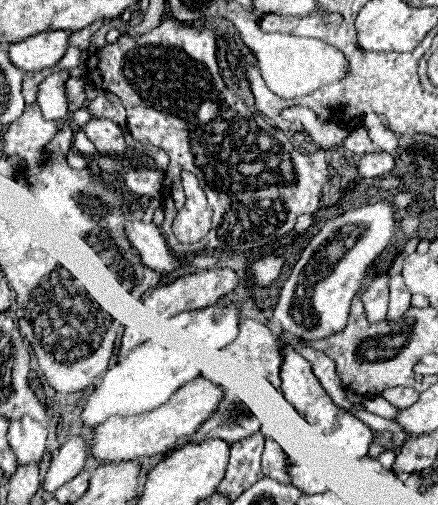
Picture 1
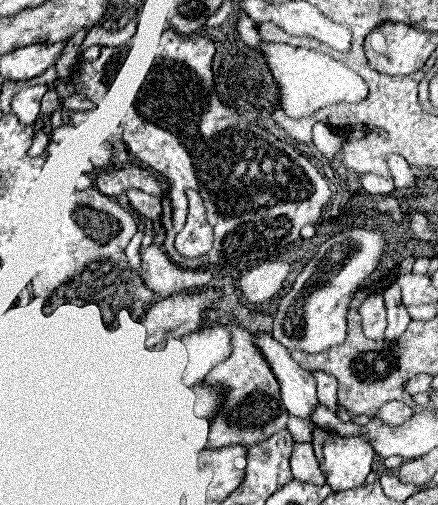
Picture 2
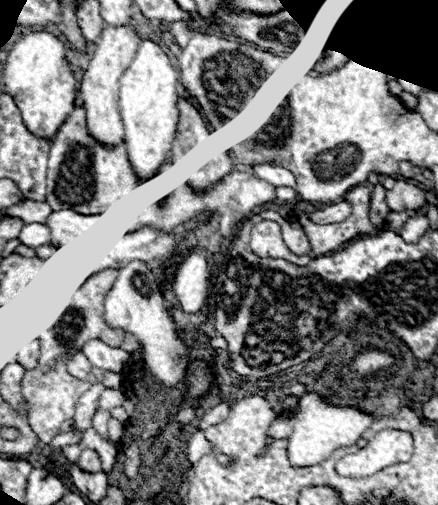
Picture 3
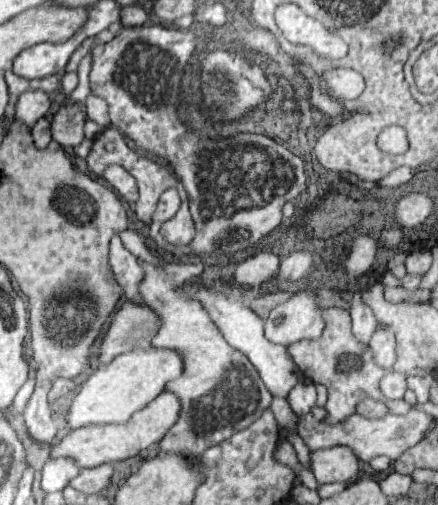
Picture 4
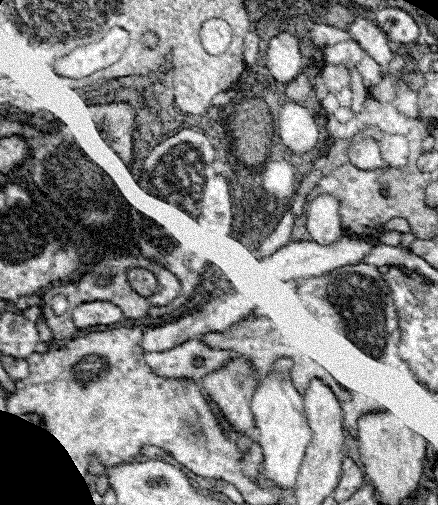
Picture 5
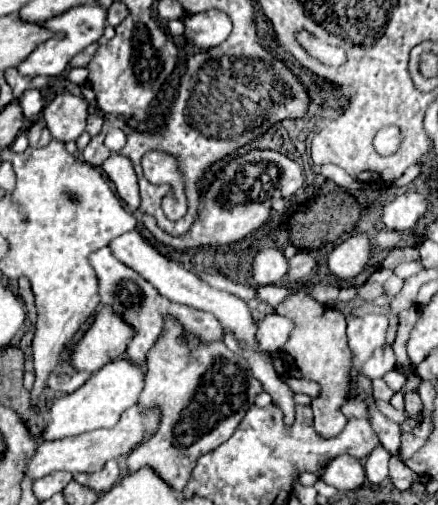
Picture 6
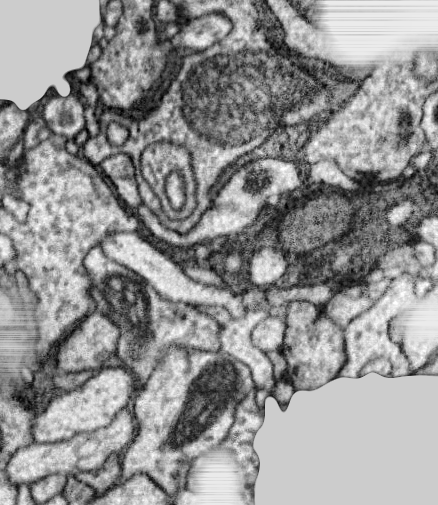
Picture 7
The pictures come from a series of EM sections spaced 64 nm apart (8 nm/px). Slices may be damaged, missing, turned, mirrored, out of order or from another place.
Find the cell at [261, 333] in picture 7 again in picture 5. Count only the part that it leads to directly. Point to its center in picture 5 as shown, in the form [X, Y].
[324, 224]

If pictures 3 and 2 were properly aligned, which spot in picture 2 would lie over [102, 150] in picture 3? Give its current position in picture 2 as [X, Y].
[207, 403]

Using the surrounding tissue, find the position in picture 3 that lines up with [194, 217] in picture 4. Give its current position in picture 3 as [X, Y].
[271, 258]

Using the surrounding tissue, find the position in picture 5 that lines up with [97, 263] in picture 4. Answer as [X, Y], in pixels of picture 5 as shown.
[157, 377]

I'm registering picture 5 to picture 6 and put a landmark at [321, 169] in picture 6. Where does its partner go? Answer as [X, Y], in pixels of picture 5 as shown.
[205, 113]

